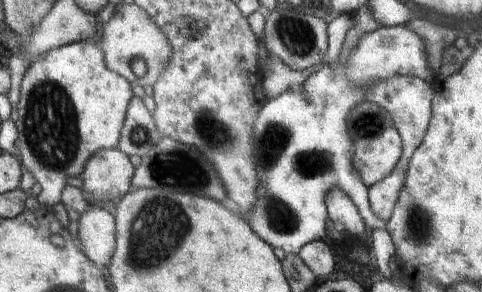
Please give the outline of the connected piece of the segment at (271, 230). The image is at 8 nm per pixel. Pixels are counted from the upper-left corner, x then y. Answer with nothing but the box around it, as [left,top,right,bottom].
[247,25,436,255]

